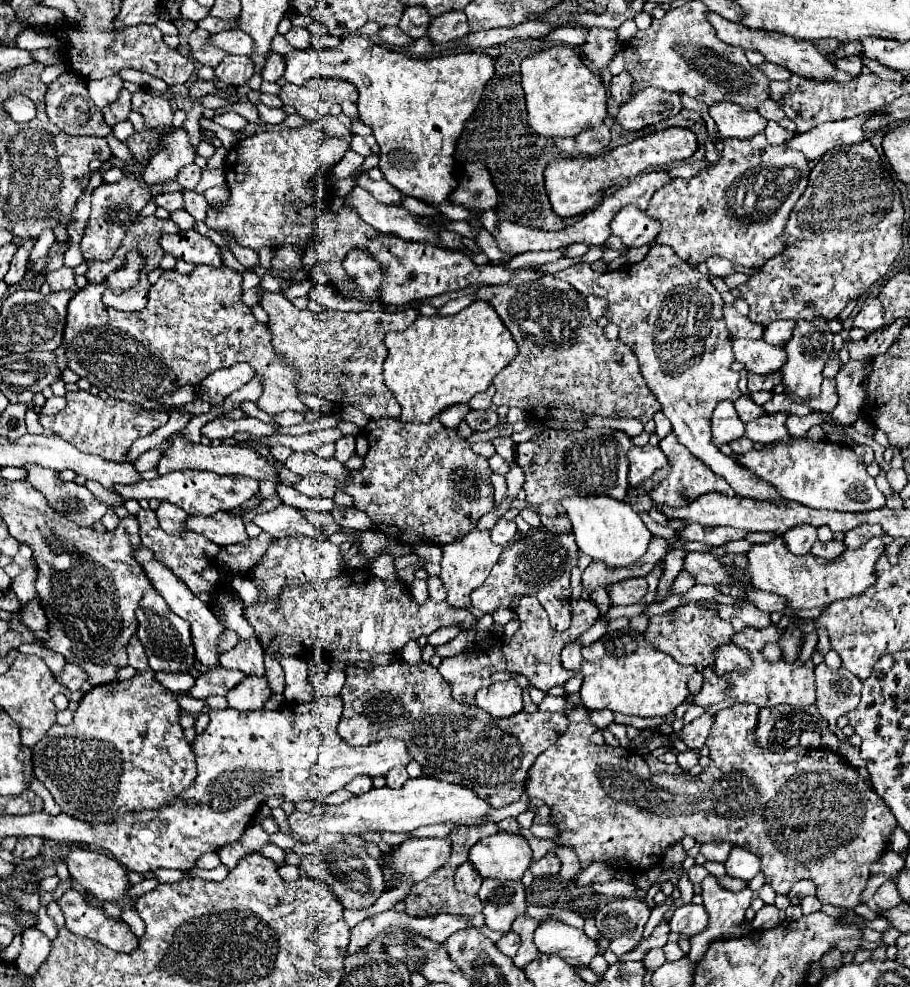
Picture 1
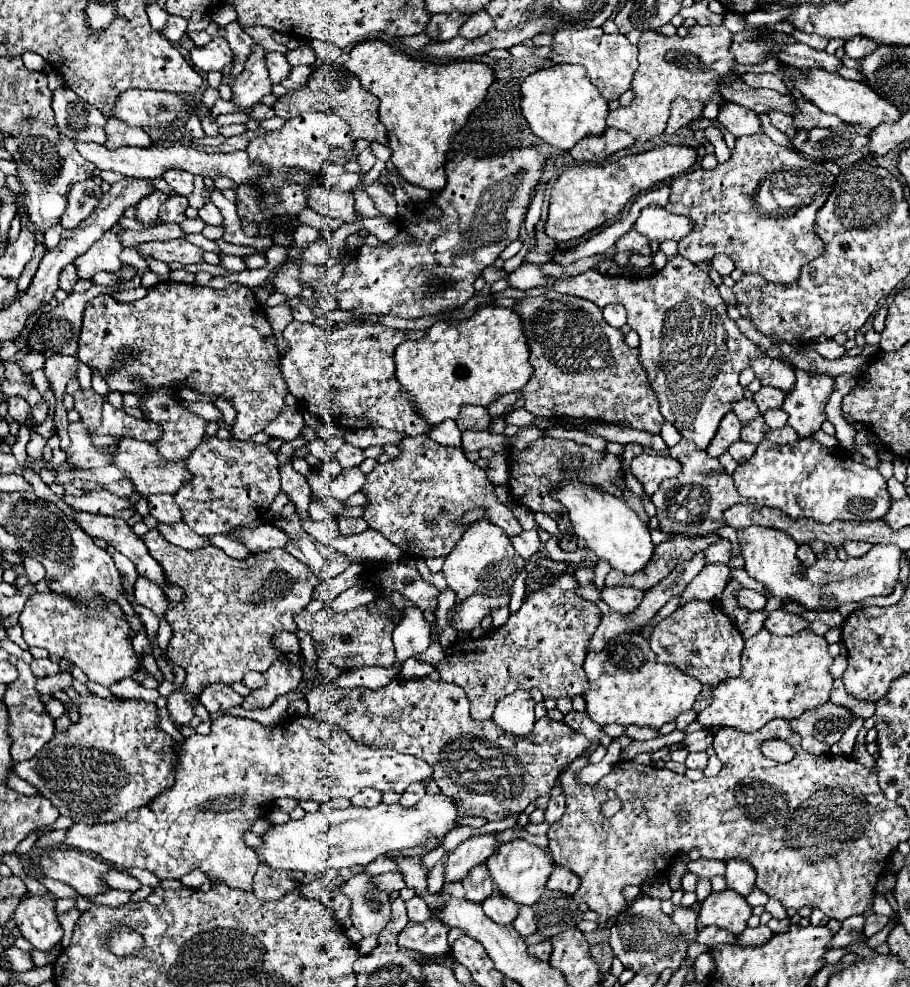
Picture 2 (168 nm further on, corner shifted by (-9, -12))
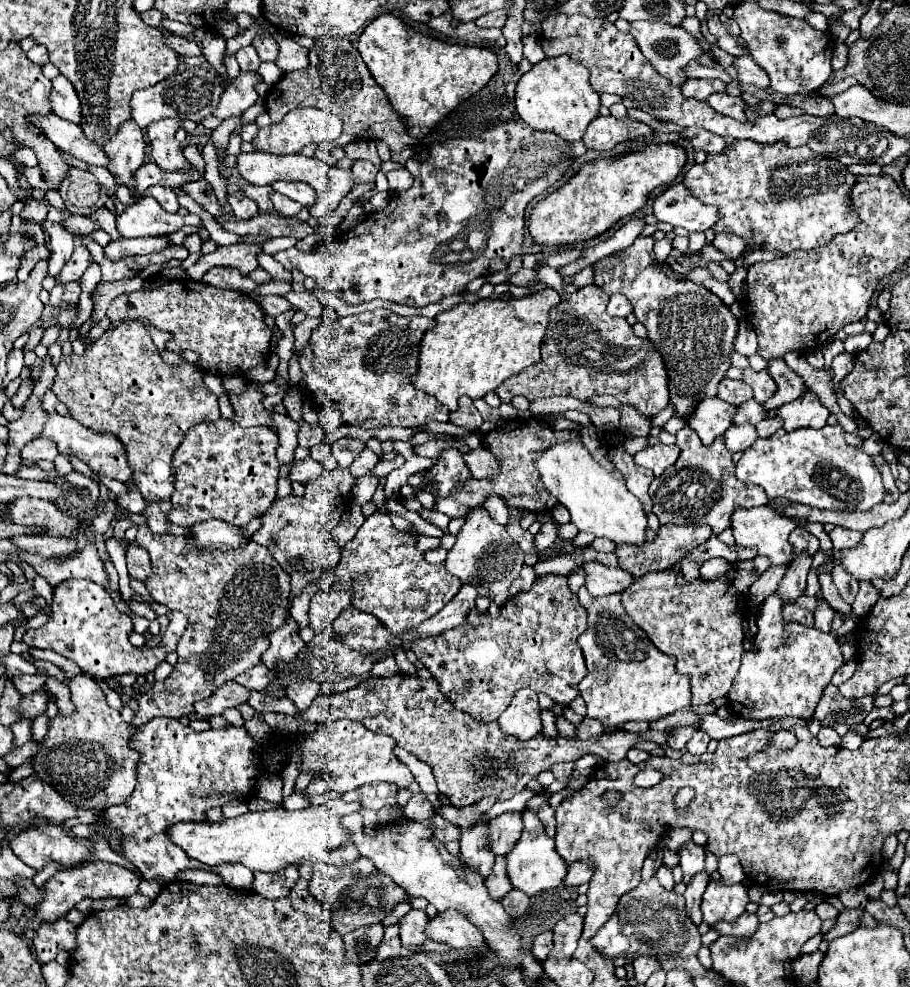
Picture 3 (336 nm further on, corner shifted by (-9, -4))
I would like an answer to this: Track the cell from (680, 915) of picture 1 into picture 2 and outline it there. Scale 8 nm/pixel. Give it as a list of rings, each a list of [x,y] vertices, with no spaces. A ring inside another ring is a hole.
[[[709,925],[709,927],[703,927],[697,931],[697,943],[703,943],[707,947],[715,947],[721,943],[735,943],[735,935],[723,931],[715,925]]]

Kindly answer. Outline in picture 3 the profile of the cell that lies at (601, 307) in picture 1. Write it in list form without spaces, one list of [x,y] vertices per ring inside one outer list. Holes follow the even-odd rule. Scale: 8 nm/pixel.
[[[613,295],[607,309],[609,309],[609,313],[615,315],[615,317],[627,317],[627,315],[633,311],[631,303],[629,303],[623,295]]]

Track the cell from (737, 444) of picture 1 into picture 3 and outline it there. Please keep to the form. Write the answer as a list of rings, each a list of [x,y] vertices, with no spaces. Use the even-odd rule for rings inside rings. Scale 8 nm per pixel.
[[[731,425],[725,431],[725,443],[731,453],[745,451],[755,443],[755,439],[757,439],[757,431],[753,425]]]

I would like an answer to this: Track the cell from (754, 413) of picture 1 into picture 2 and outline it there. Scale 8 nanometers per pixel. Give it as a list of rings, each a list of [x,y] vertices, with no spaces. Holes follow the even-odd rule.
[[[743,399],[733,405],[733,413],[739,417],[741,423],[749,423],[751,419],[755,419],[755,415],[759,415],[759,409],[753,399]]]

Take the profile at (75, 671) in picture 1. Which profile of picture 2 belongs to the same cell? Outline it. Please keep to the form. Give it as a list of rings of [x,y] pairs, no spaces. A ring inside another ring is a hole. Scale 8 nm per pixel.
[[[57,673],[57,675],[51,675],[51,677],[43,677],[37,681],[37,691],[41,691],[43,695],[49,695],[49,693],[55,693],[55,691],[63,691],[67,687],[73,687],[73,675],[71,673]]]

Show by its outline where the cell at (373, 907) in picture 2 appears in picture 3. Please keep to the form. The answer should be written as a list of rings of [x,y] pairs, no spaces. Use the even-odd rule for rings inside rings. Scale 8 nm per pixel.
[[[377,923],[377,925],[355,929],[353,933],[347,933],[343,939],[345,939],[343,949],[345,949],[347,963],[355,963],[355,965],[371,963],[383,939],[383,925]]]

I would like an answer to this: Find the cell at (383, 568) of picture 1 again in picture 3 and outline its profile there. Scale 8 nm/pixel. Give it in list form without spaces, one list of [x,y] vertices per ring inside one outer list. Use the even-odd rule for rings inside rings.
[[[381,661],[381,663],[375,663],[375,667],[371,669],[371,675],[373,677],[393,677],[400,673],[400,668],[397,665],[396,661]]]

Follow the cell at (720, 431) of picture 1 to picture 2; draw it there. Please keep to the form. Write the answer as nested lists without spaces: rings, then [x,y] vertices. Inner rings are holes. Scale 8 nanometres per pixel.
[[[735,413],[725,415],[721,425],[719,425],[717,435],[713,437],[713,441],[707,447],[707,453],[711,457],[721,457],[731,447],[731,443],[737,443],[741,439],[741,427],[743,425],[741,425],[741,421],[737,419]]]

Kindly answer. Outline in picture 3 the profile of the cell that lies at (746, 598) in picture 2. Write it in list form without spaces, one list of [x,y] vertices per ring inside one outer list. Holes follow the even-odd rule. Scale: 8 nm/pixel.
[[[771,595],[763,601],[757,627],[759,631],[753,641],[757,651],[743,653],[741,669],[727,695],[731,711],[755,721],[779,717],[811,717],[825,685],[843,665],[837,639],[831,633],[821,633],[815,627],[783,621],[781,599],[777,595]]]

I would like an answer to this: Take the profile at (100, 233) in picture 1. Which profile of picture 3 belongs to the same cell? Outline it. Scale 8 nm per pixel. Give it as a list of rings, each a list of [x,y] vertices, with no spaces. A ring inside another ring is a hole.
[[[77,245],[75,251],[73,251],[73,255],[71,255],[71,259],[63,265],[61,275],[55,277],[57,285],[65,285],[69,281],[79,281],[81,275],[85,273],[85,269],[89,267],[89,263],[91,263],[91,253],[87,251],[87,247]]]

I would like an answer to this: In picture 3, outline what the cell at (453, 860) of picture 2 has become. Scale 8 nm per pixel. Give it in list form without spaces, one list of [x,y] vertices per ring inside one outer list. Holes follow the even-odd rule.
[[[507,811],[495,819],[491,819],[489,823],[489,831],[491,831],[491,851],[495,855],[507,855],[507,851],[511,851],[511,847],[519,841],[519,835],[523,831],[523,813],[519,811]]]

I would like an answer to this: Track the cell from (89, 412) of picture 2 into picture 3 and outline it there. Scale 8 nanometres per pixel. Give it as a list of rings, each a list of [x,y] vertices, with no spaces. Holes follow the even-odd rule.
[[[129,321],[113,331],[105,331],[97,341],[91,343],[91,347],[85,349],[83,355],[61,355],[51,391],[61,403],[65,403],[71,417],[75,417],[83,427],[97,433],[113,433],[123,443],[127,461],[131,463],[133,483],[139,487],[145,501],[157,501],[169,499],[173,493],[171,461],[185,433],[195,423],[209,423],[219,419],[217,395],[205,387],[203,375],[205,373],[193,363],[183,361],[179,365],[167,365],[147,331],[137,321]]]

